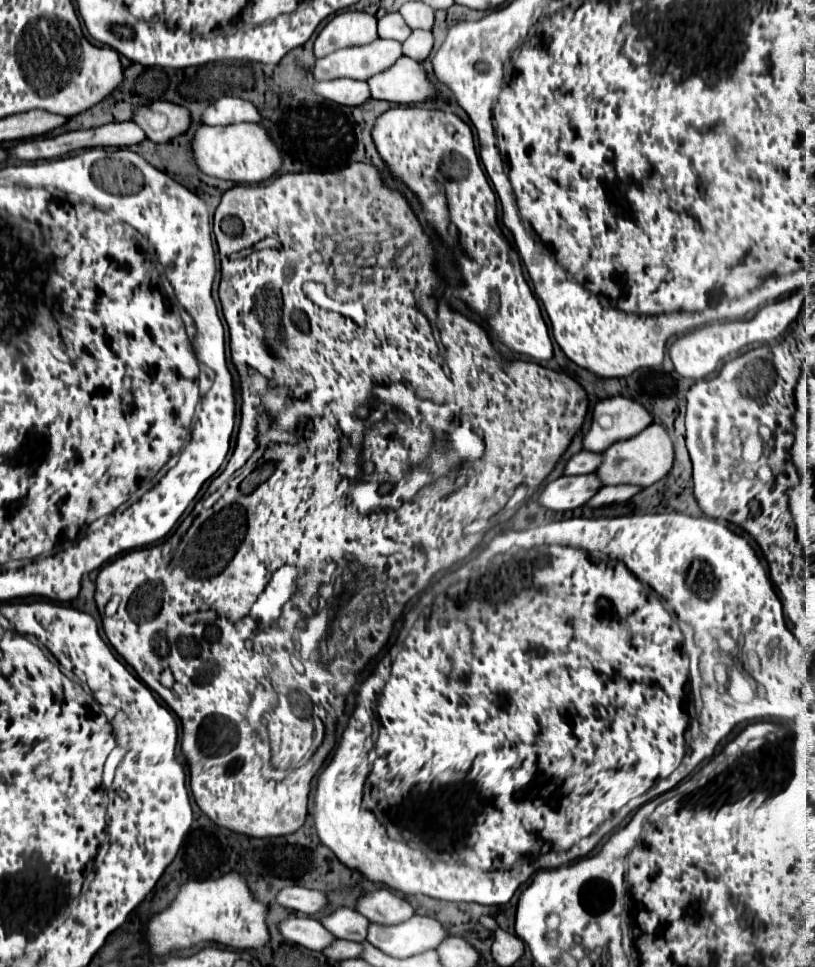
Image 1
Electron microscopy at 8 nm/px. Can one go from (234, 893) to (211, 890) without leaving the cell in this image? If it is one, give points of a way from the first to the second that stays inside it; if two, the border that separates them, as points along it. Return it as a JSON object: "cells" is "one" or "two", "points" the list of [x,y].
{"cells":"one","points":[[222,893]]}

